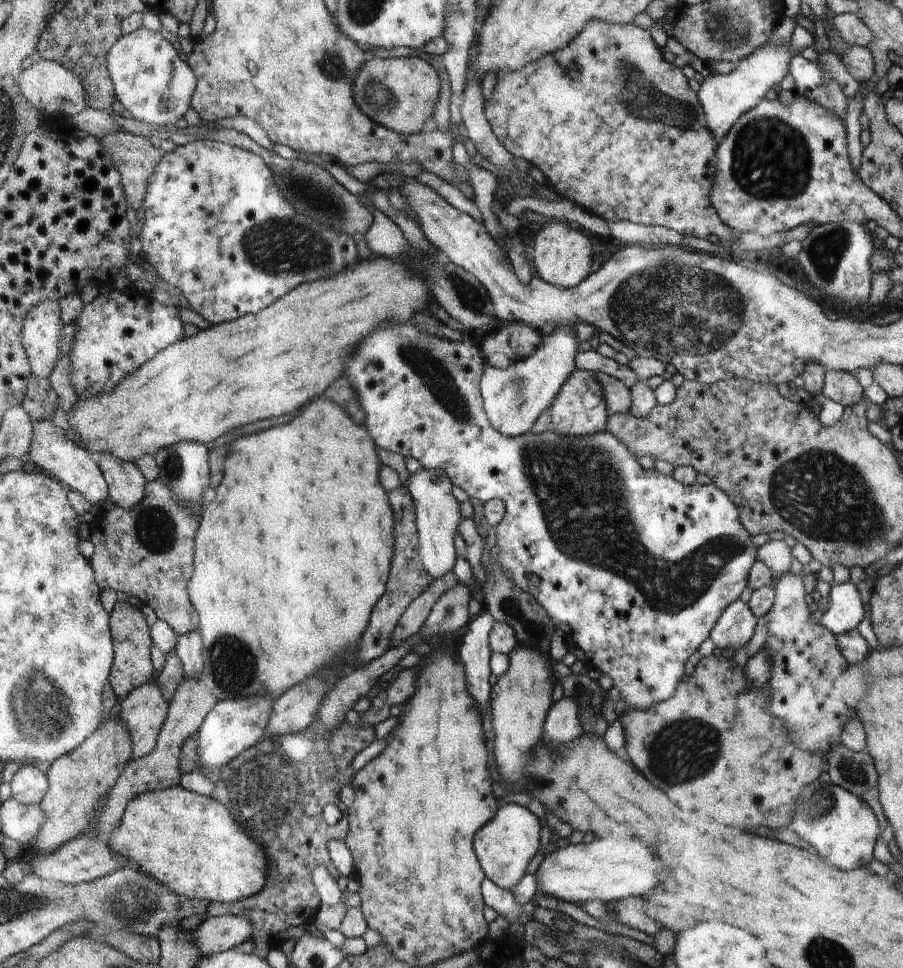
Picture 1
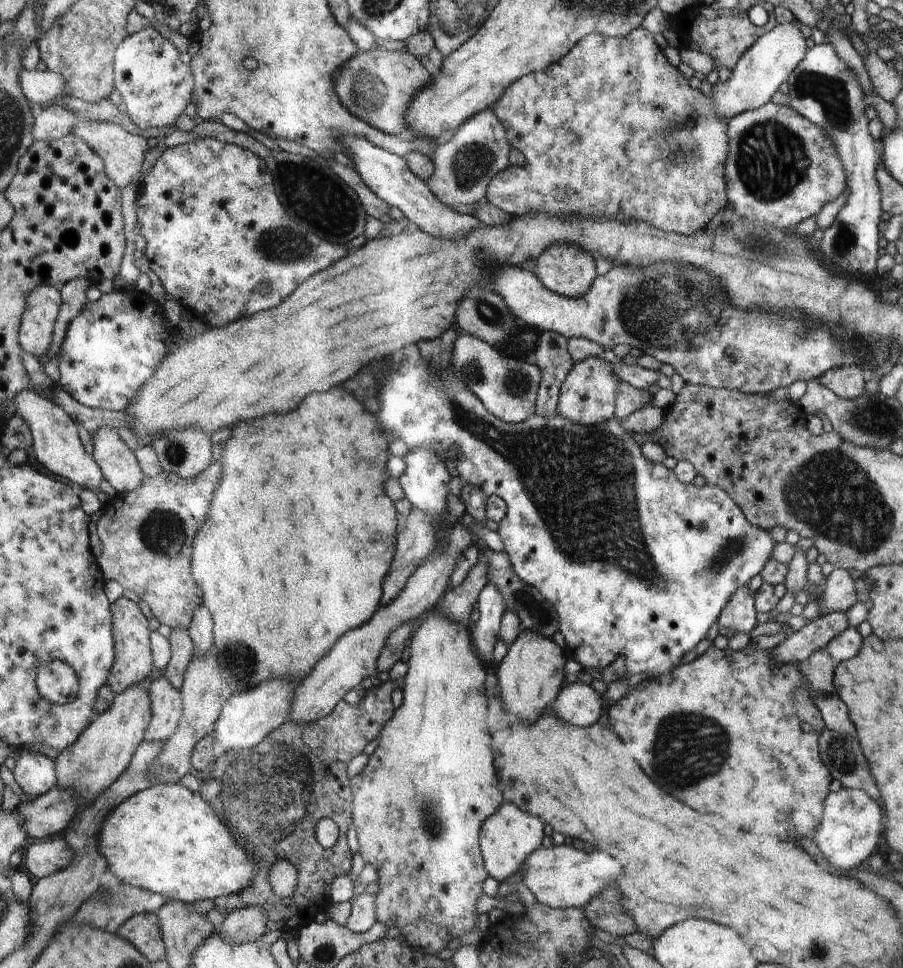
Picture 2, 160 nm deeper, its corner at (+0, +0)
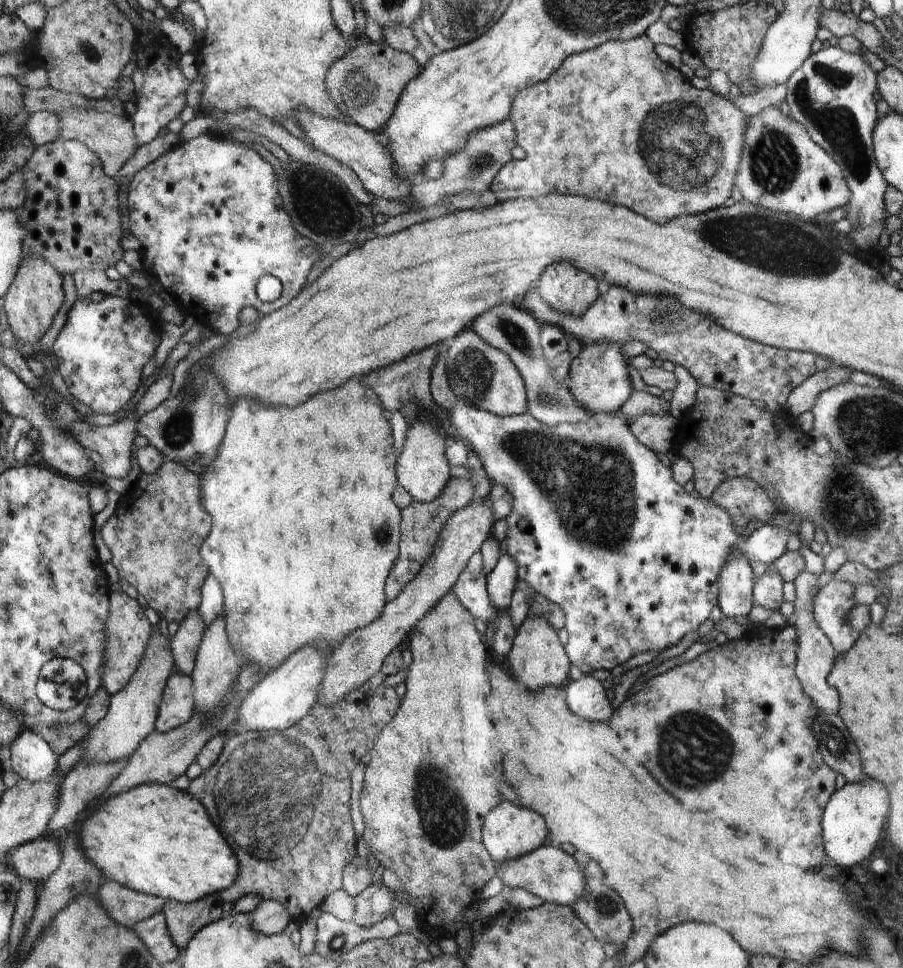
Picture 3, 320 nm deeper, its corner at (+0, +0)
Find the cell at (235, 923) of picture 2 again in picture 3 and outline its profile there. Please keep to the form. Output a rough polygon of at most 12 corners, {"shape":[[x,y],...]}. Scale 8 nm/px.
{"shape":[[262,899],[250,914],[255,931],[280,934],[292,920],[276,899]]}

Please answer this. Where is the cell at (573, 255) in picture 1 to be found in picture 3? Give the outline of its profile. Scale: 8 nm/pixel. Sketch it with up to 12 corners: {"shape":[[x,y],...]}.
{"shape":[[554,264],[538,292],[551,309],[579,317],[598,300],[591,273]]}

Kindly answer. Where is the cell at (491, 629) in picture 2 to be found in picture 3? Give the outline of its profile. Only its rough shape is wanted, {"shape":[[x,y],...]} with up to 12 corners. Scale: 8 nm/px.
{"shape":[[501,554],[488,572],[488,591],[508,608],[519,579],[516,561]]}

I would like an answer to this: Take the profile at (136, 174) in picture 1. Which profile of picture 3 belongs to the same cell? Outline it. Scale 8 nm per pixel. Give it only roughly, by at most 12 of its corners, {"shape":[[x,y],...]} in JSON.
{"shape":[[70,110],[66,140],[98,153],[111,177],[140,148],[131,117]]}

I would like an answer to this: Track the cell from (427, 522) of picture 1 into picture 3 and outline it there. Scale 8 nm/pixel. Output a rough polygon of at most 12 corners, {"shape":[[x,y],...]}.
{"shape":[[430,419],[409,425],[398,480],[414,501],[449,483],[448,438]]}

